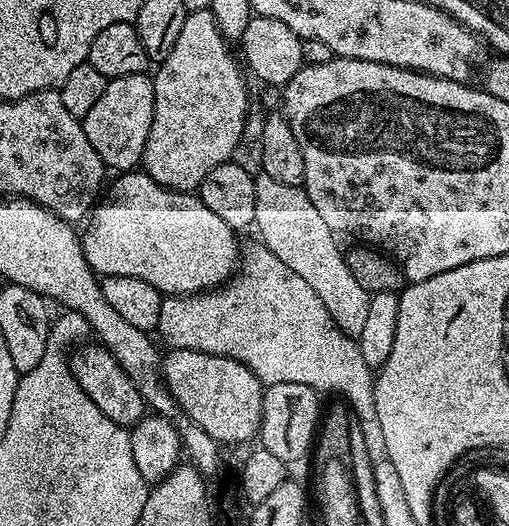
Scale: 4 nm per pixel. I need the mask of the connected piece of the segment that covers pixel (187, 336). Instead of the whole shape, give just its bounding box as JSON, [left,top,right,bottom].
[158,241,388,462]

